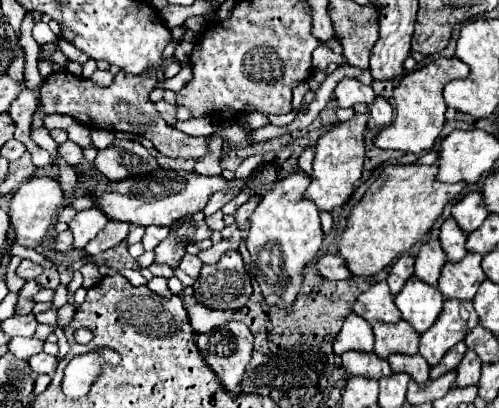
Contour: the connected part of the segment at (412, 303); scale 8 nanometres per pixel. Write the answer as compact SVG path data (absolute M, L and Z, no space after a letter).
M411 276L403 290L395 296L395 304L403 316L419 334L423 334L431 324L435 324L441 304L443 304L443 294L439 292L437 286L423 284L417 276Z

